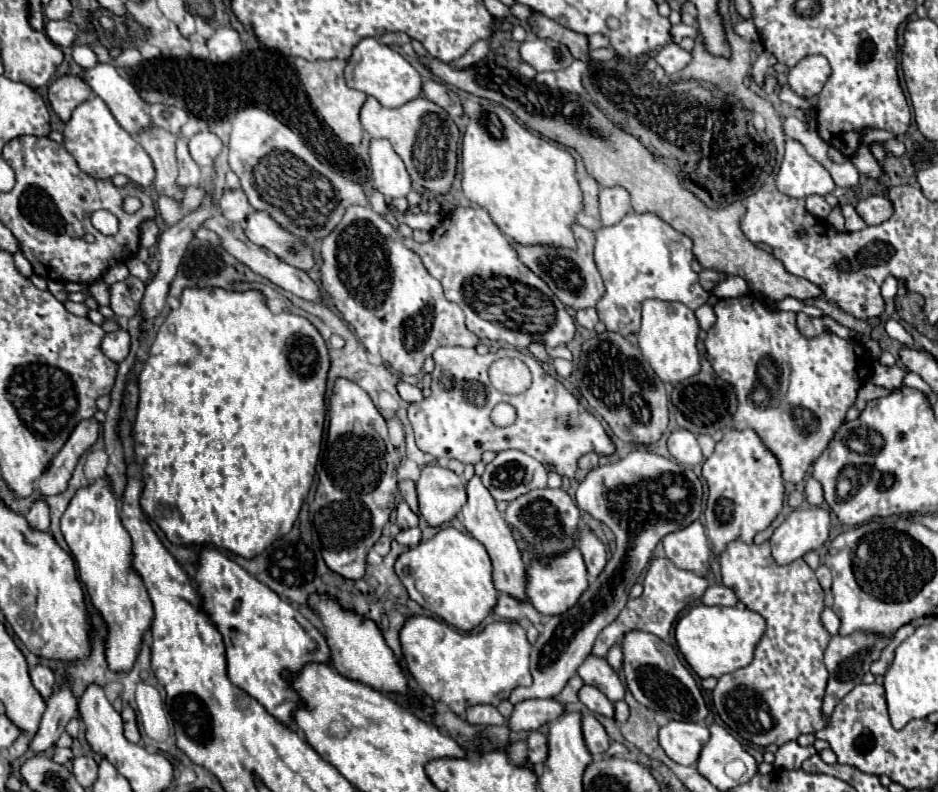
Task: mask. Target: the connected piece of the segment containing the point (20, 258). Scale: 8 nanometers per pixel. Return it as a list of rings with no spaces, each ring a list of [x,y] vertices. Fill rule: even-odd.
[[[16,251],[16,253],[14,253],[14,263],[16,263],[16,269],[18,269],[24,277],[30,277],[30,275],[34,273],[30,261],[22,255],[22,251]]]

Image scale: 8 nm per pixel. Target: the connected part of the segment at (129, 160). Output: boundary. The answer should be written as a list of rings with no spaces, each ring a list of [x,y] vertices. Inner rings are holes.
[[[92,95],[88,101],[78,105],[64,127],[64,147],[76,159],[78,167],[98,179],[112,179],[116,173],[126,175],[136,185],[150,185],[154,179],[154,167],[148,153],[140,147],[136,139],[132,139],[114,119],[108,105]]]

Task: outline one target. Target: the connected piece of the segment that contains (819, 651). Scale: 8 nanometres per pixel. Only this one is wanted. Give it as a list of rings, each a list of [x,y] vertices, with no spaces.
[[[732,541],[720,555],[720,569],[722,583],[736,593],[738,601],[766,619],[766,631],[754,649],[752,663],[744,669],[722,675],[712,691],[714,707],[720,719],[742,739],[758,747],[768,747],[772,743],[780,747],[788,741],[796,741],[802,733],[816,733],[824,729],[828,725],[828,719],[824,719],[822,713],[822,699],[826,691],[828,671],[824,667],[822,655],[830,641],[830,635],[820,623],[820,613],[824,609],[824,593],[814,571],[806,565],[804,559],[796,559],[788,565],[778,565],[772,557],[768,541],[762,545],[746,545],[740,541]]]

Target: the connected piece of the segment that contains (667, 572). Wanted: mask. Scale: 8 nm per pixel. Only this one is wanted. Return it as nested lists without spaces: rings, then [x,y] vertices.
[[[656,557],[650,561],[650,567],[646,571],[644,577],[644,593],[638,599],[630,599],[626,603],[626,607],[620,611],[620,615],[616,617],[616,621],[612,621],[596,639],[592,655],[596,657],[606,657],[608,649],[616,643],[620,643],[624,631],[632,631],[632,629],[640,629],[640,631],[648,631],[654,633],[660,639],[668,639],[668,633],[676,621],[676,617],[692,603],[698,603],[700,597],[704,595],[704,591],[710,585],[708,577],[696,575],[694,571],[684,571],[678,569],[668,557]]]

